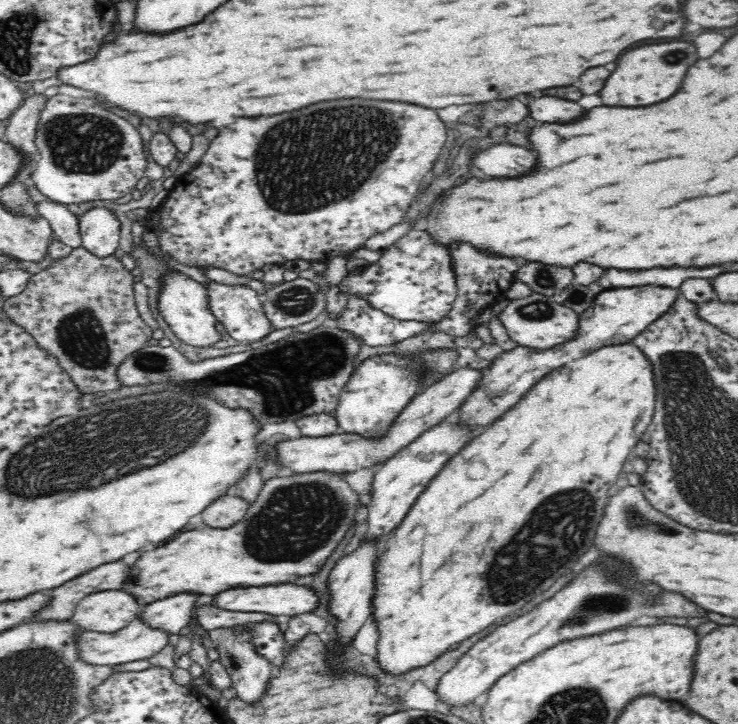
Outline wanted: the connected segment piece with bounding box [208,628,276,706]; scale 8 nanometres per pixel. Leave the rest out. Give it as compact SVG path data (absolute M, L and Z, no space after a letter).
M210 628L208 630L208 634L210 634L210 640L212 640L212 644L214 644L214 648L218 650L218 654L220 654L220 662L224 664L224 668L228 670L228 674L232 676L232 686L234 686L234 690L238 692L238 698L242 700L242 702L246 702L246 704L258 704L266 694L268 694L268 688L270 688L270 678L272 678L272 674L276 674L274 672L274 668L262 658L262 656L258 656L256 652L254 652L254 648L252 648L252 644L244 638L244 636L236 636L230 628L222 628L222 630L214 630L214 628Z

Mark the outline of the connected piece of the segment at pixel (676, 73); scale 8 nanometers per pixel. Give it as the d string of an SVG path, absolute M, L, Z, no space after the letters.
M690 42L650 44L634 48L620 56L616 70L610 74L604 88L600 90L600 98L606 106L650 106L668 100L678 92L688 68L696 60L696 46Z

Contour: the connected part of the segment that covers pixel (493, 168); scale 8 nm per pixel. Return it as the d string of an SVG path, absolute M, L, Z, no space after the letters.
M512 144L490 146L488 150L482 150L474 158L474 168L482 170L486 176L496 178L514 178L530 174L536 164L538 164L536 154Z

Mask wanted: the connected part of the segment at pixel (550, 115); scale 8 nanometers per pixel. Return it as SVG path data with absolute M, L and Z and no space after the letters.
M550 96L530 100L528 108L532 112L532 118L540 122L556 122L556 124L568 124L572 120L578 120L582 114L586 114L586 108L578 106L576 102L558 100Z

